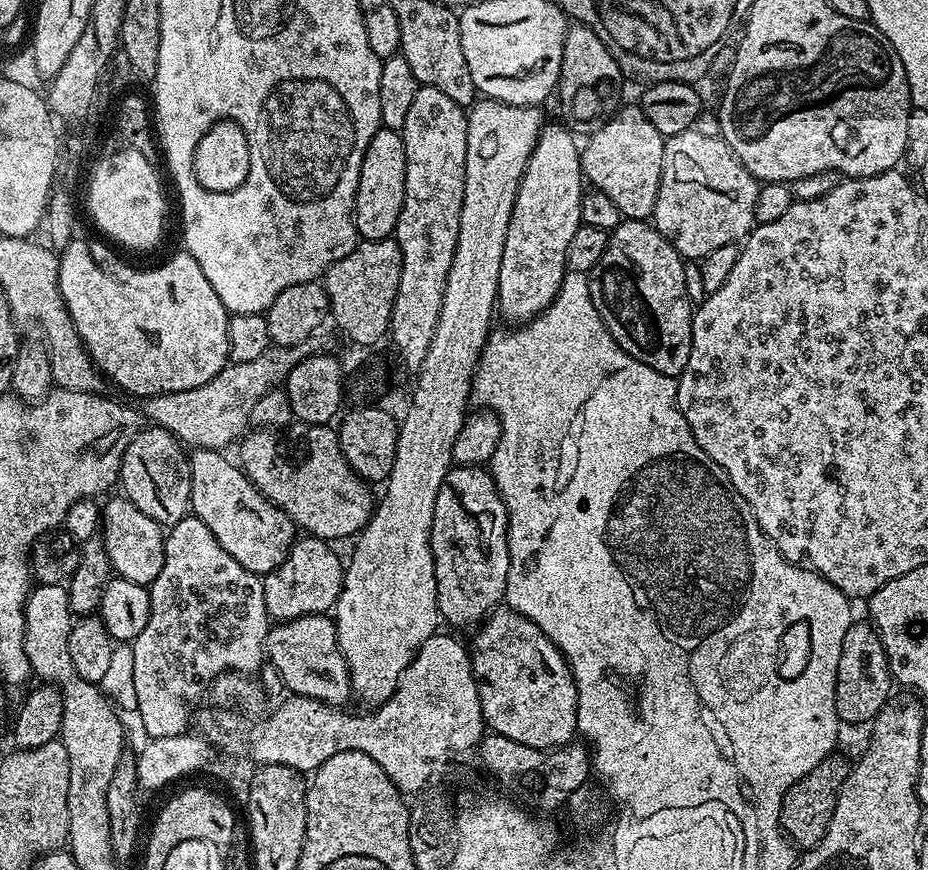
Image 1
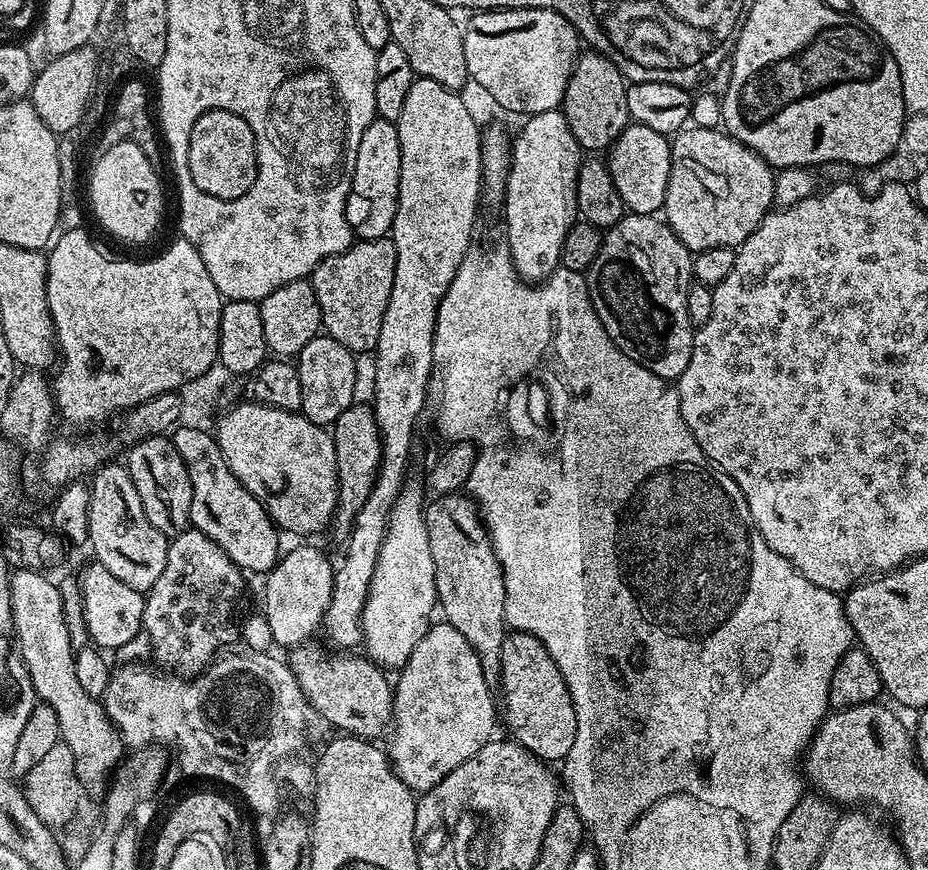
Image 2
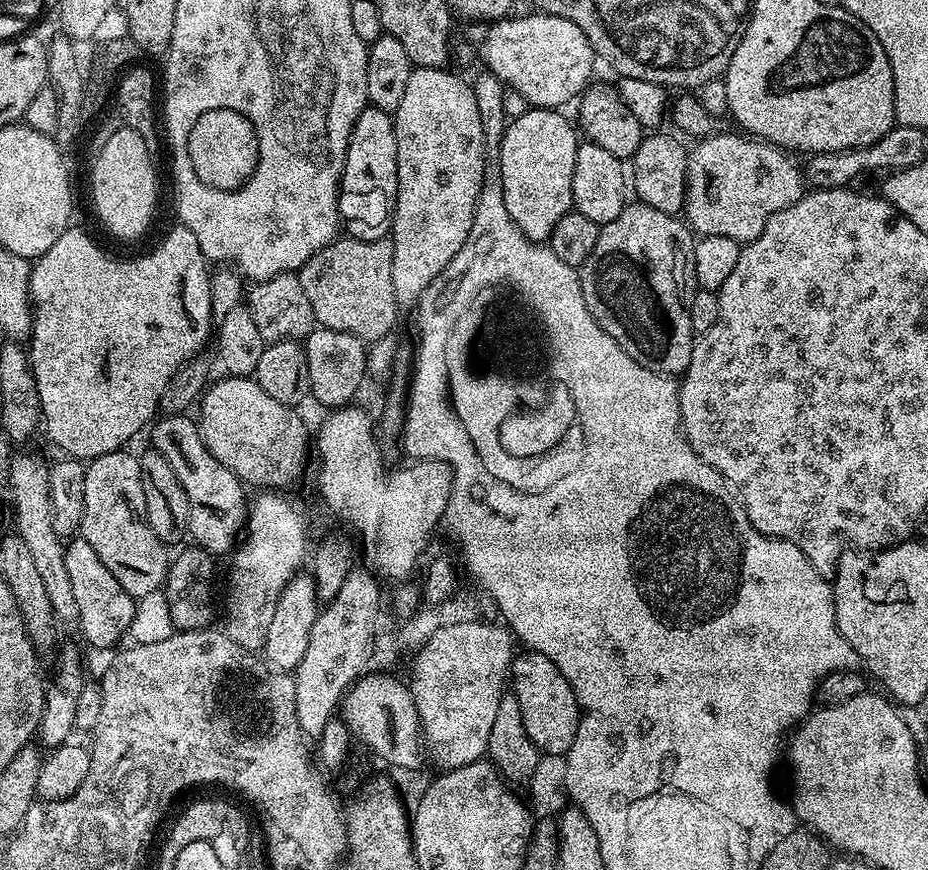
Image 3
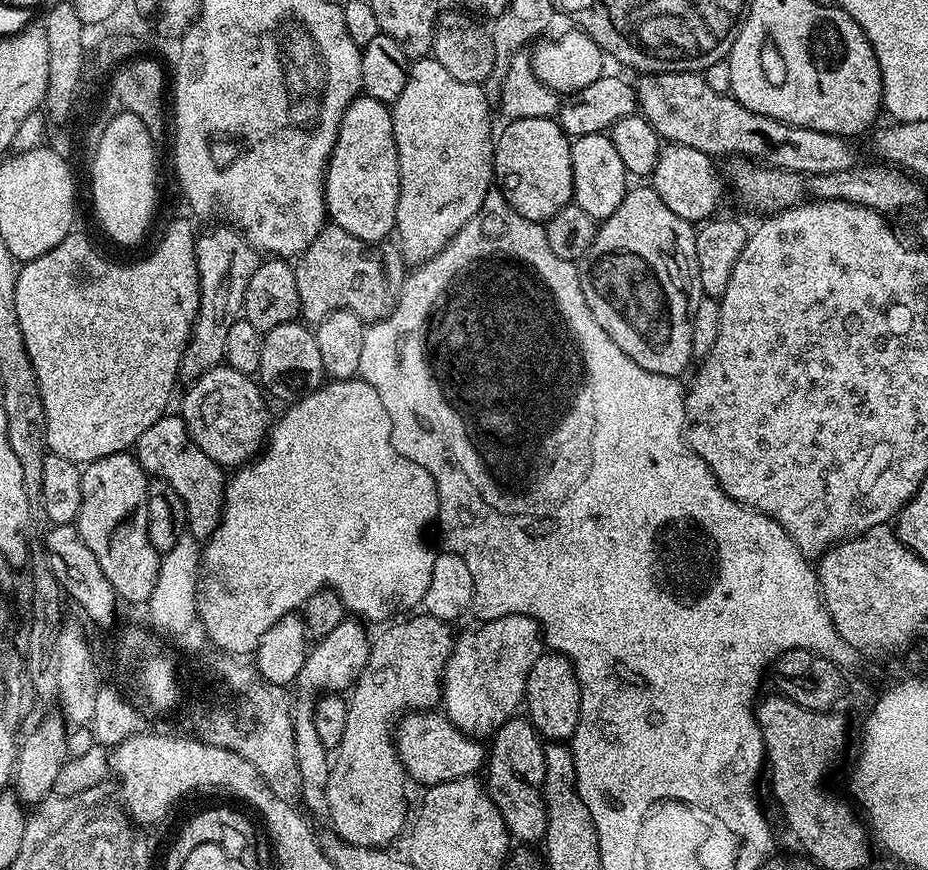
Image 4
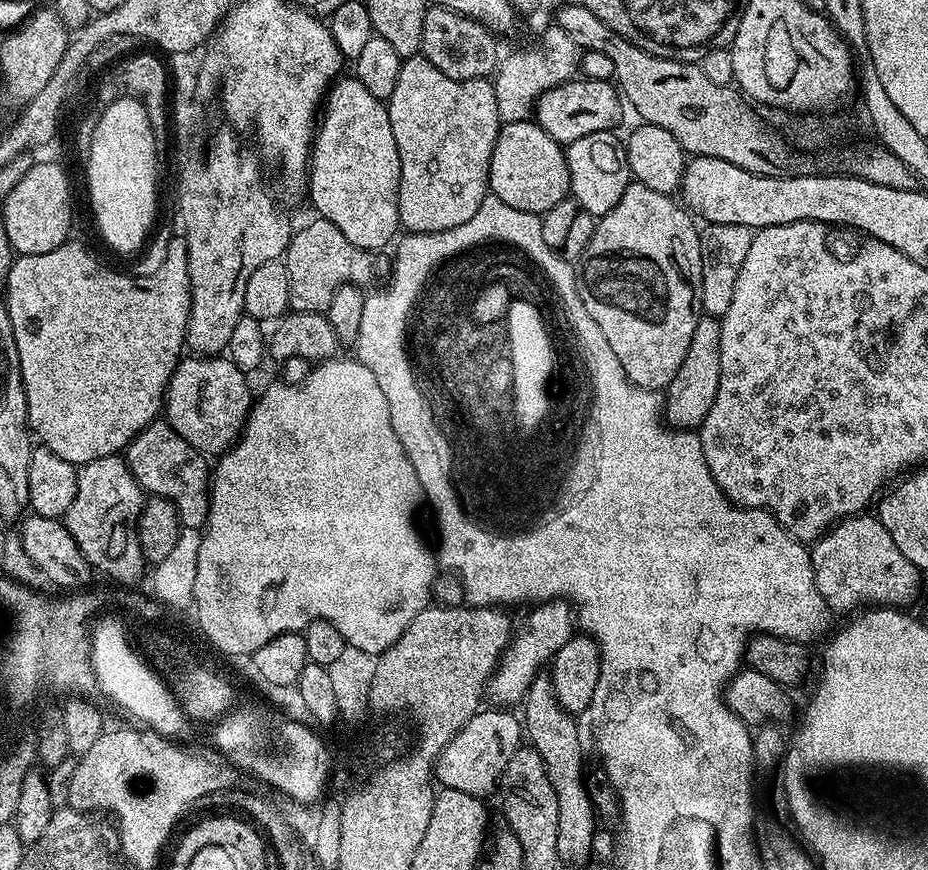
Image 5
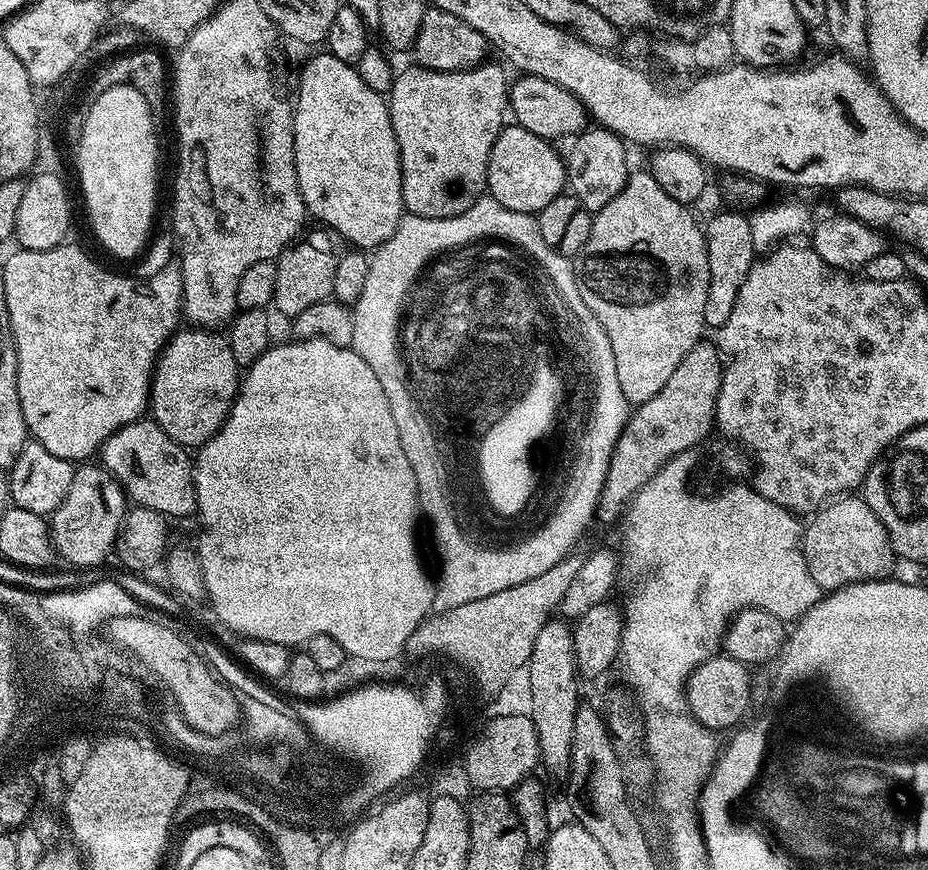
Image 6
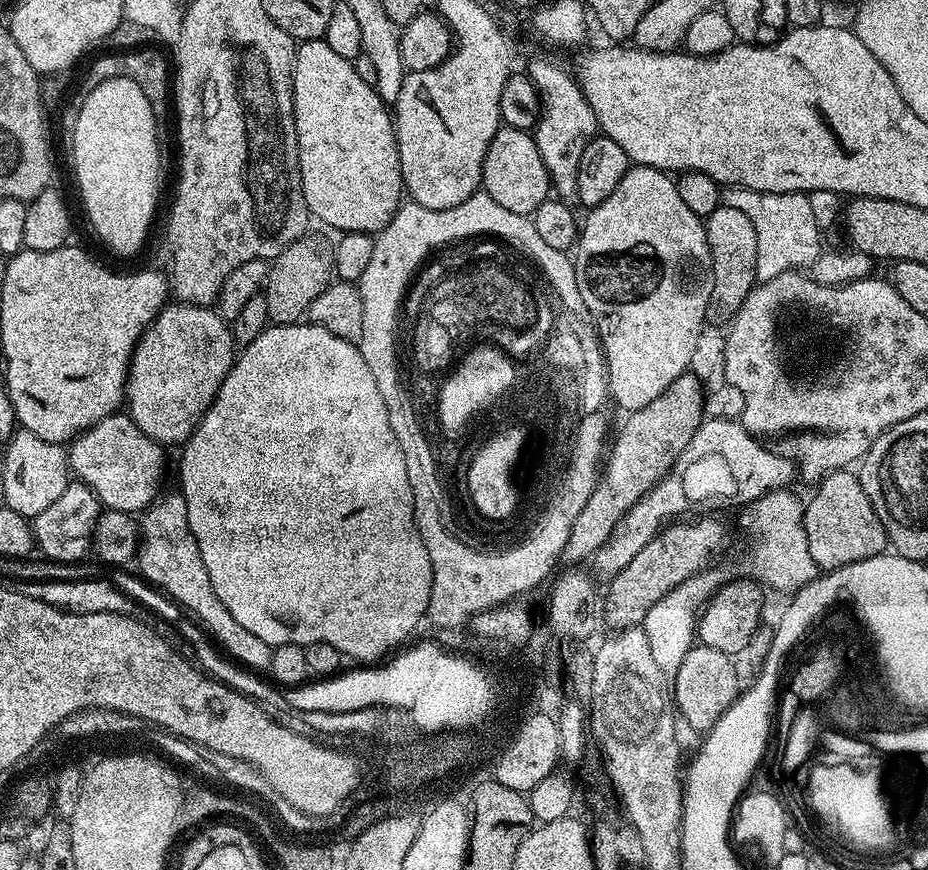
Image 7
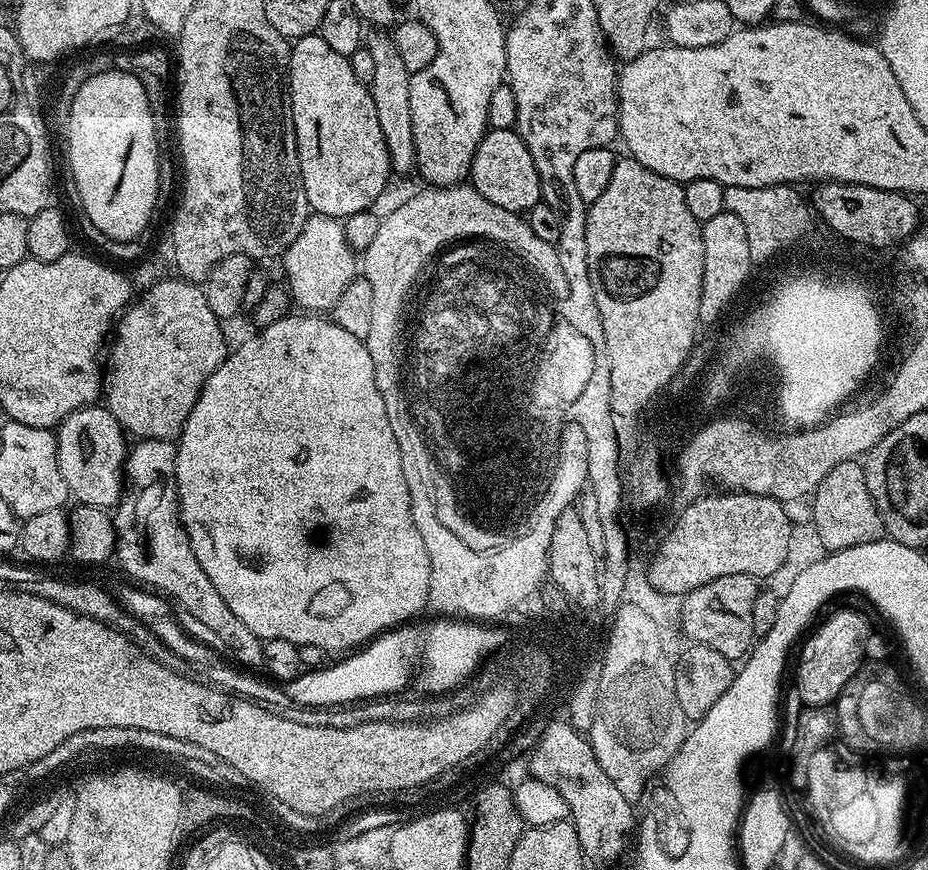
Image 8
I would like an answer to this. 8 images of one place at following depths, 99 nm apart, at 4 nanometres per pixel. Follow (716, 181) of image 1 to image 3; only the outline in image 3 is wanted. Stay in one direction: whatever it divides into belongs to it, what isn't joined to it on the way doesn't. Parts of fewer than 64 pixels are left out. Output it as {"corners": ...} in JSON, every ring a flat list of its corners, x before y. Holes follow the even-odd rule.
{"corners":[[713,131,712,135,697,139,693,143,696,145,688,152,682,216,697,237,718,236,741,242,753,240,762,234,766,222,775,212,798,202,806,195,806,181,801,165,792,164,793,157,785,149,736,132]]}

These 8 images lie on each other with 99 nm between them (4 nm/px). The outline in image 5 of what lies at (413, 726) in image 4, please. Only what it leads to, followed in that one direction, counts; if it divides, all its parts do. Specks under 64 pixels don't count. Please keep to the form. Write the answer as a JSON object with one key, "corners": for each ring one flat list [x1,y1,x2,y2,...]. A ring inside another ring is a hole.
{"corners":[[481,710,462,726,462,730,449,744,440,749,434,761,434,780,441,789,462,790,462,794,487,797,487,792,495,793,500,783,502,770,506,762,514,758,516,751,522,747,522,724,511,716,511,711]]}

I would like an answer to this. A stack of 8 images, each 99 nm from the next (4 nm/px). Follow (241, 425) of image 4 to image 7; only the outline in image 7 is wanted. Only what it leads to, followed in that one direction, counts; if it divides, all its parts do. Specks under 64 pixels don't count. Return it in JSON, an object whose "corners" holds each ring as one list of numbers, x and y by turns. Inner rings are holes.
{"corners":[[183,302,165,304,161,312,152,319,152,325,145,330,136,344,135,354,132,355,126,385,127,415,132,417,142,434,146,434,151,440,157,440,161,446,183,445,214,402,237,355,238,345,229,321,223,320,215,307]]}

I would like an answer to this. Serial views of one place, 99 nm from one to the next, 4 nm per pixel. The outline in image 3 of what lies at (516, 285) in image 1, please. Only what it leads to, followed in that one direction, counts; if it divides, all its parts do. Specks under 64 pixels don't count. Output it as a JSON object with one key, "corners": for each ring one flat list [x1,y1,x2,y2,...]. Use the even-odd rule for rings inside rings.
{"corners":[[529,107,521,116,513,115,508,121,508,129,500,143,500,177,502,178,502,194,506,198,506,210,510,210,510,218,514,218,516,228,526,238,537,242,547,241,548,236,558,226,558,218,562,214,573,211,572,183,574,182,574,158,578,143,578,132,563,115,563,111,555,108]]}

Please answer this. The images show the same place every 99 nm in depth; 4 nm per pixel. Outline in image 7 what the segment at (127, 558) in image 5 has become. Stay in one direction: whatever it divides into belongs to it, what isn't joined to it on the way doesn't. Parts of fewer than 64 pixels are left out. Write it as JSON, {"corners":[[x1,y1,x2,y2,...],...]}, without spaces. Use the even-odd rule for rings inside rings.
{"corners":[[69,482,66,490,42,514,31,517,32,538,38,552,48,560,56,560,57,565,74,564,89,555,92,535,102,513,102,505,90,486,79,482]]}

